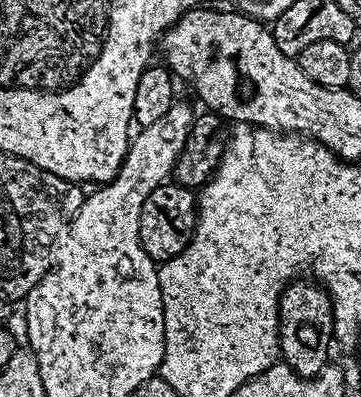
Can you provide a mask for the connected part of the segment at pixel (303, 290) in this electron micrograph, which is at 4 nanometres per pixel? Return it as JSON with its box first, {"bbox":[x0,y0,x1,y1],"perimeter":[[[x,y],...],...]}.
{"bbox":[280,281,333,379],"perimeter":[[[293,281],[280,295],[280,359],[295,375],[312,379],[329,366],[328,346],[333,346],[332,300],[315,282]]]}

